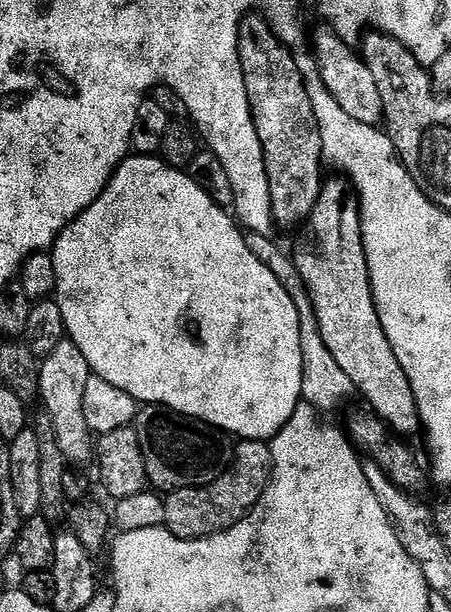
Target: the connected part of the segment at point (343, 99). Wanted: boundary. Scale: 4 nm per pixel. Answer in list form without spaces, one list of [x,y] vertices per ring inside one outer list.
[[[325,29],[317,35],[312,50],[315,52],[317,60],[317,70],[321,73],[321,80],[339,101],[343,113],[348,113],[350,117],[355,117],[355,121],[363,121],[363,125],[381,127],[387,115],[386,92],[379,89],[379,76],[374,73],[372,66],[360,58],[356,50],[353,51],[348,42],[340,39],[337,32],[332,29]]]

